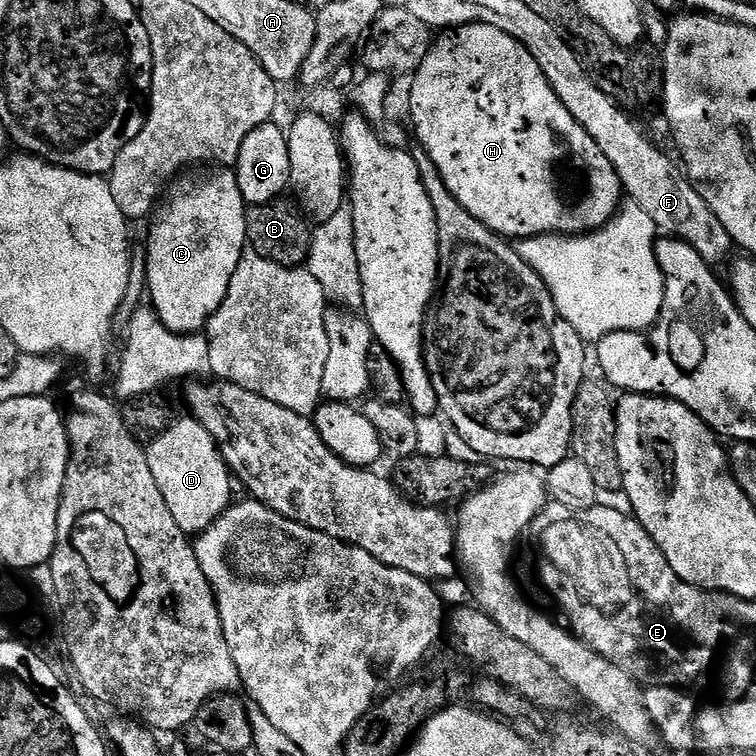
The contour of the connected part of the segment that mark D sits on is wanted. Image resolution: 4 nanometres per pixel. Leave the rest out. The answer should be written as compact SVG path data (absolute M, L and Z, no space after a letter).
M195 419L173 423L147 445L146 461L153 475L162 508L184 532L199 534L207 530L224 513L233 499L228 485L230 473L222 466L220 451L212 436Z

